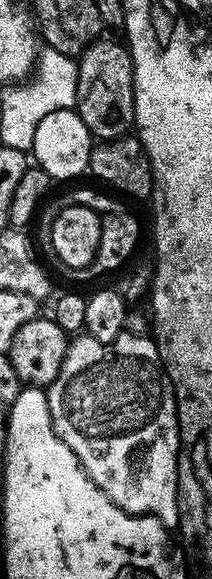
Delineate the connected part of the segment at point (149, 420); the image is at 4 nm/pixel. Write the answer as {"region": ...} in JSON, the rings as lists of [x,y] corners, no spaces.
{"region":[[[77,335],[65,346],[65,358],[58,367],[57,374],[47,386],[49,424],[57,438],[69,448],[77,457],[78,464],[84,469],[86,476],[90,478],[105,493],[111,503],[115,503],[123,511],[134,515],[148,515],[158,517],[166,527],[173,527],[179,521],[179,494],[177,492],[177,454],[181,451],[181,434],[177,432],[177,399],[173,396],[173,390],[165,376],[165,370],[161,364],[161,356],[157,354],[157,343],[152,336],[117,337],[108,345],[99,343],[99,339],[88,335]]]}

